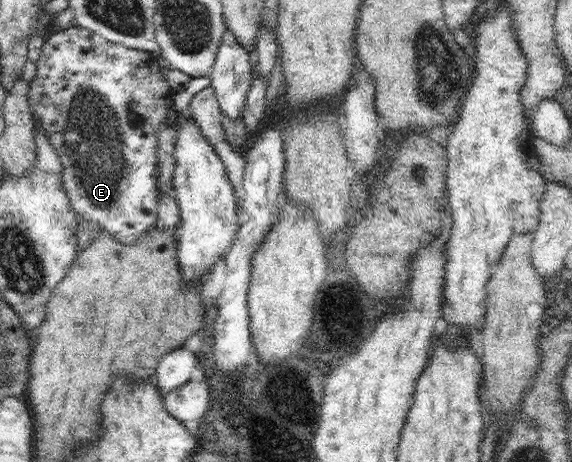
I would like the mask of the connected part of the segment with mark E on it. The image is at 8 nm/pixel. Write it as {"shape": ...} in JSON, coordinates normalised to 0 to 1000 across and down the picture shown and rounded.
{"shape":[[[129,52],[114,65],[84,71],[73,113],[63,136],[63,169],[52,182],[51,234],[54,236],[59,262],[75,275],[82,288],[89,314],[96,318],[108,359],[110,409],[121,426],[128,455],[136,463],[138,476],[150,476],[154,483],[171,487],[194,509],[205,513],[215,528],[233,530],[250,517],[250,506],[271,491],[276,474],[274,439],[278,437],[278,346],[274,346],[274,284],[281,266],[292,264],[292,245],[302,234],[302,199],[297,195],[292,173],[281,160],[274,121],[260,110],[220,102],[212,93],[196,93],[166,69]]]}

